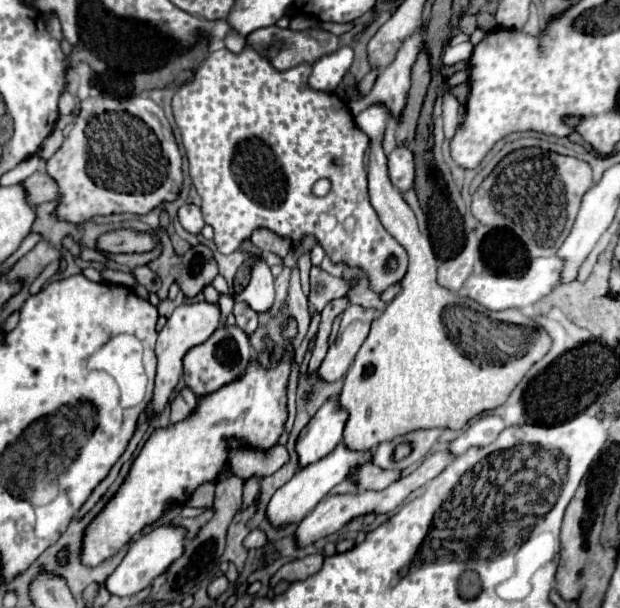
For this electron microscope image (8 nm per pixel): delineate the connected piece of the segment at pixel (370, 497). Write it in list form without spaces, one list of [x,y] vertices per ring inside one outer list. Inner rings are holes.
[[[410,475],[392,483],[390,487],[382,489],[382,491],[358,491],[358,493],[344,493],[344,495],[326,495],[314,509],[312,513],[308,513],[302,523],[298,525],[298,531],[296,531],[296,539],[298,539],[298,545],[310,545],[310,543],[316,543],[318,539],[322,537],[328,537],[336,531],[340,531],[342,527],[346,527],[352,519],[356,517],[364,517],[368,513],[374,513],[374,515],[386,515],[390,511],[394,511],[406,497],[410,495]]]

